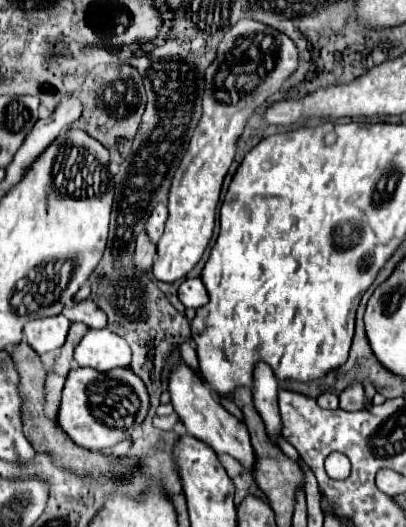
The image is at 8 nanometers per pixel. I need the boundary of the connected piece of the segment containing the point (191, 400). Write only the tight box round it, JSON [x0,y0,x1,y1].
[169,360,253,468]

